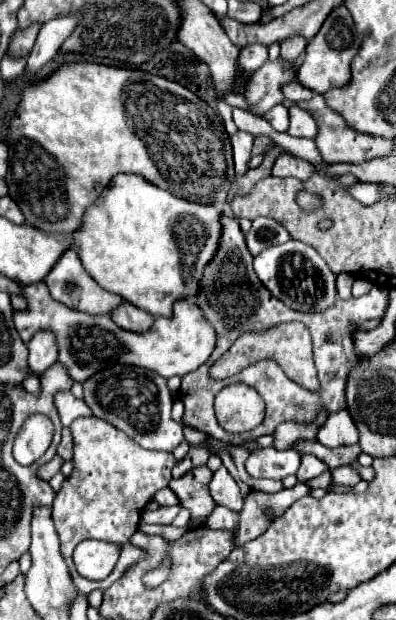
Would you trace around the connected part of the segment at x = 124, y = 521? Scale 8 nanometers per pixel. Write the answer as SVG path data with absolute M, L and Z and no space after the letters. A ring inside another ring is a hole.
M78 417L70 429L74 429L74 471L66 477L62 489L56 493L52 505L52 519L60 537L60 551L68 565L70 577L84 597L90 591L104 591L126 569L136 563L144 553L130 545L130 537L138 531L138 519L144 505L154 497L158 489L164 489L172 479L172 467L176 460L172 453L147 450L132 441L120 429L100 421L98 417ZM84 539L100 539L106 543L120 545L120 559L104 581L90 581L74 569L72 551Z

